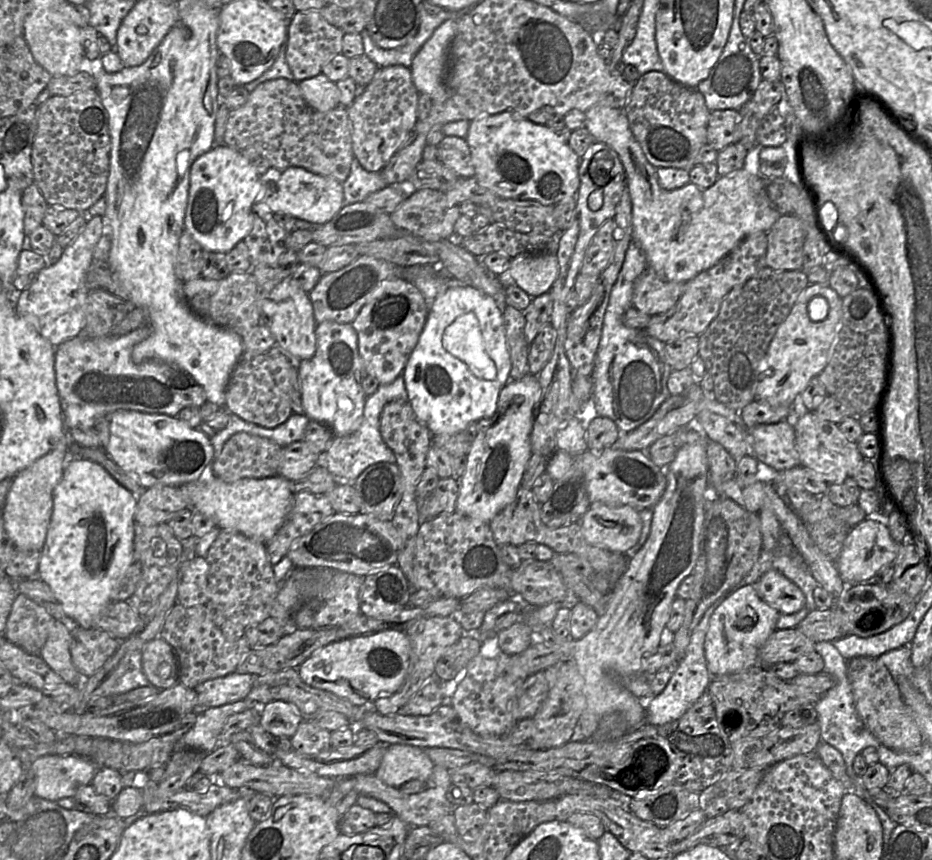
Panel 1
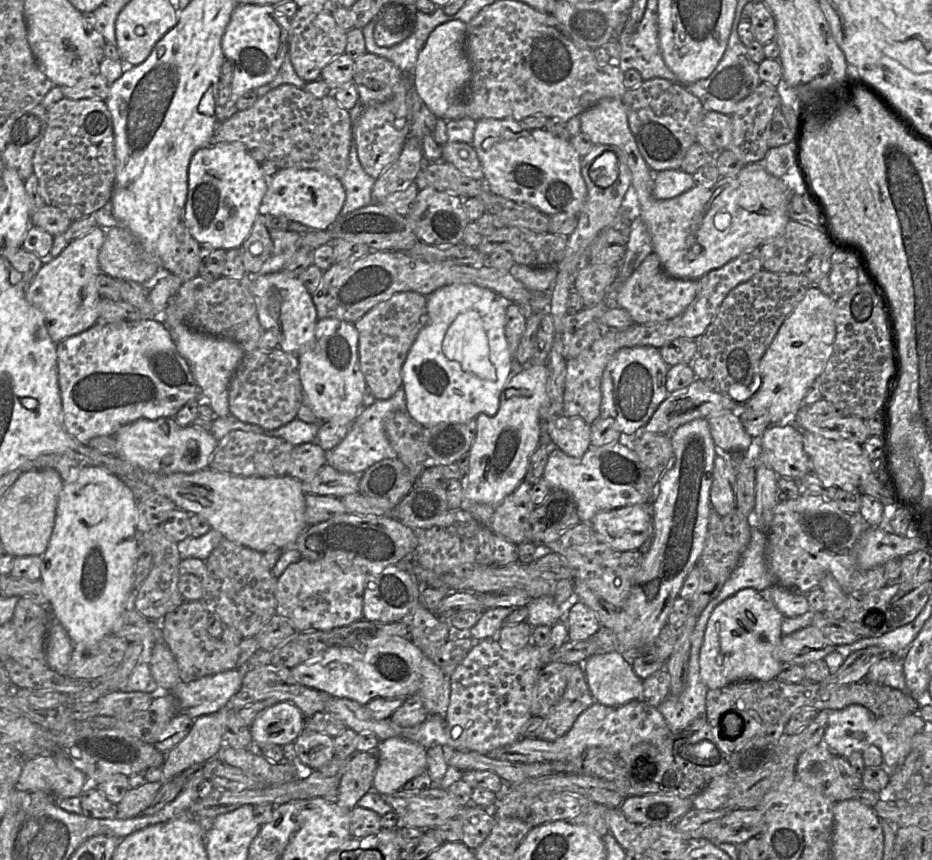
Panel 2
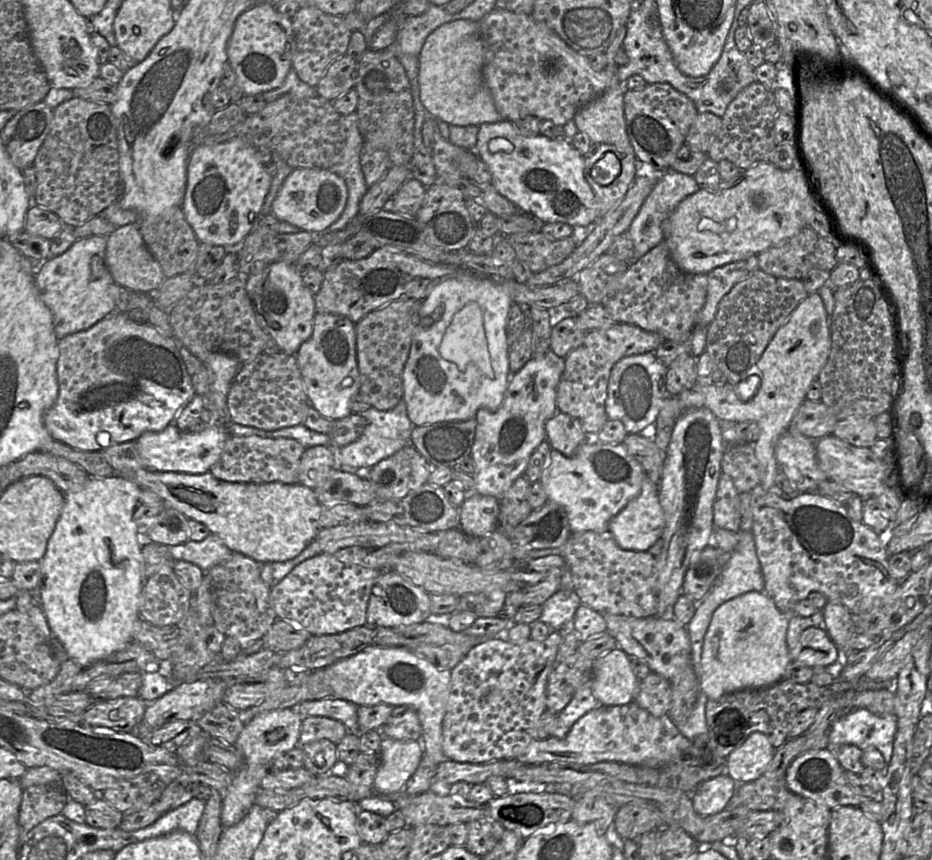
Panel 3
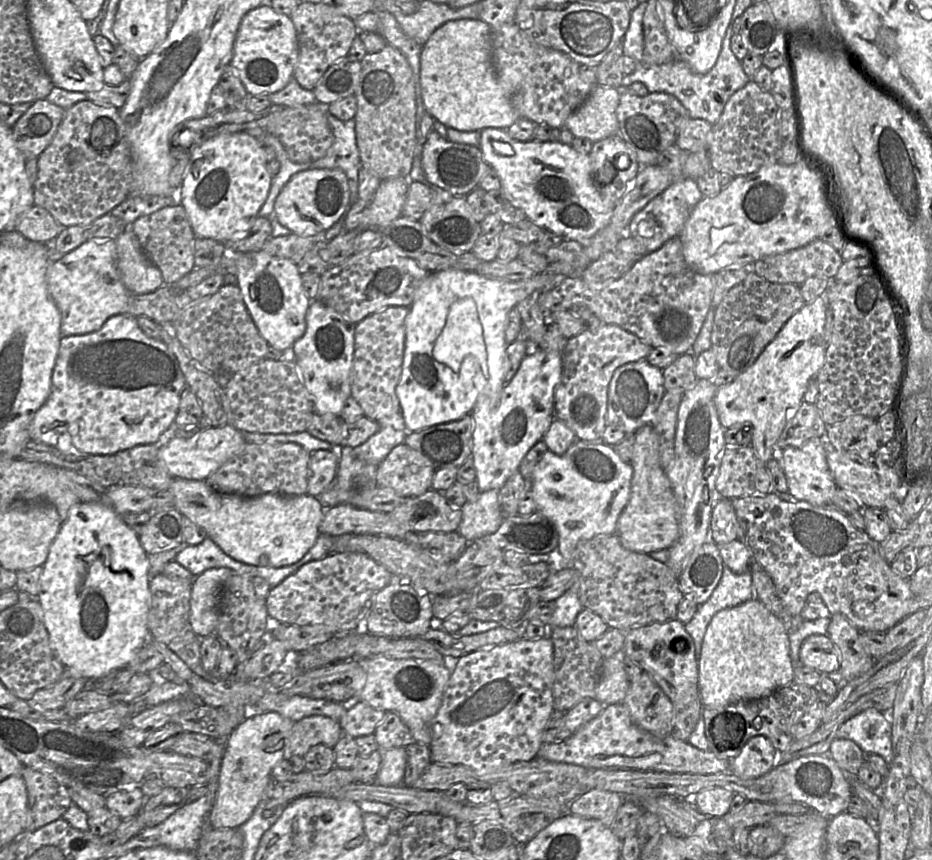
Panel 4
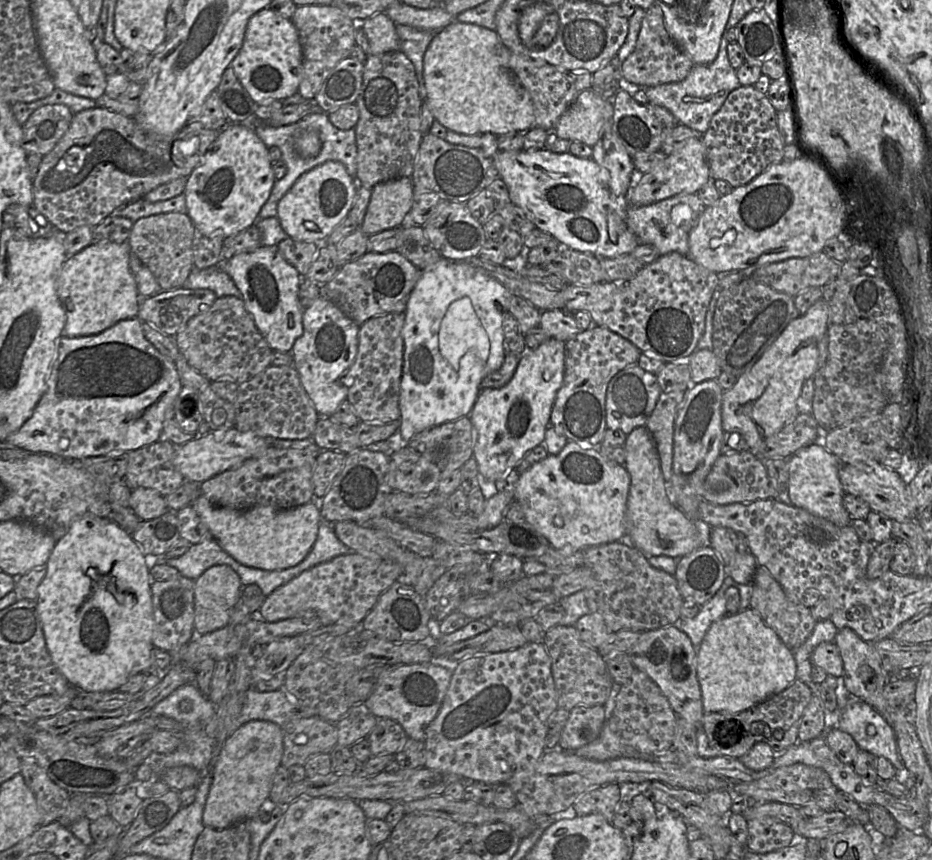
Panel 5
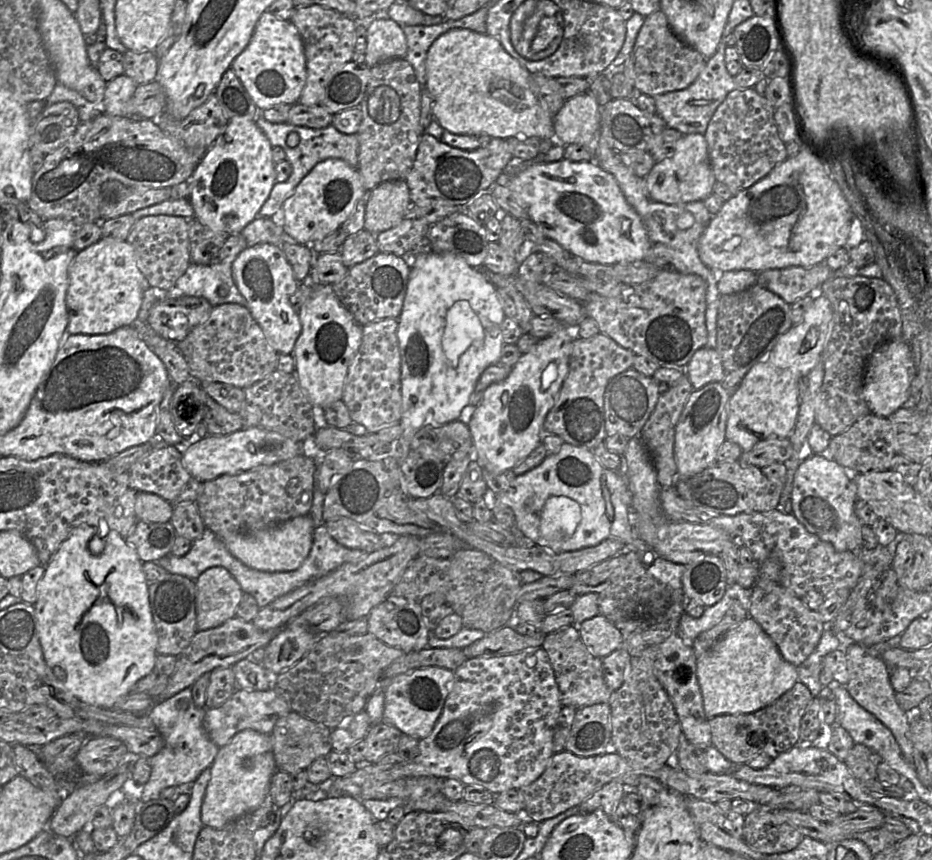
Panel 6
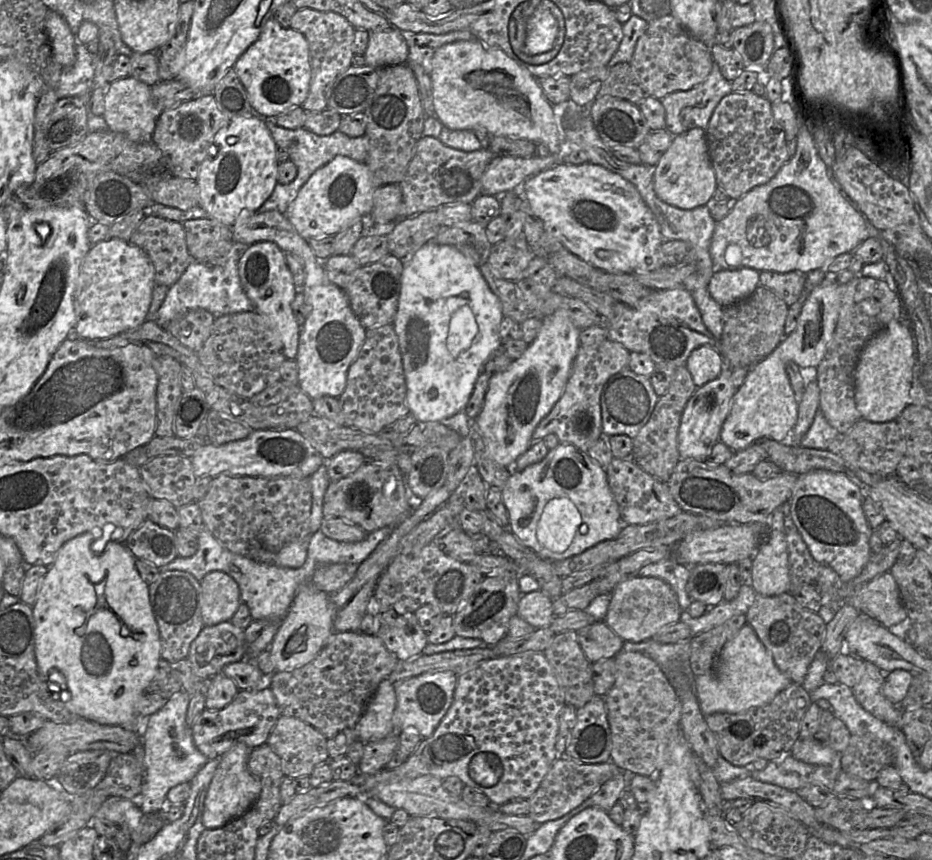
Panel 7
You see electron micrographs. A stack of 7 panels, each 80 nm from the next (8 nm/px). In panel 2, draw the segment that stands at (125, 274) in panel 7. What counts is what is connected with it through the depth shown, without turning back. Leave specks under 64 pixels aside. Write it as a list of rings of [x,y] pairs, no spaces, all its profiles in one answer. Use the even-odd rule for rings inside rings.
[[[96,226],[71,241],[59,256],[42,265],[26,288],[26,299],[44,314],[48,334],[55,343],[89,329],[99,318],[101,297],[96,280],[101,273],[98,254],[105,241],[105,232]]]

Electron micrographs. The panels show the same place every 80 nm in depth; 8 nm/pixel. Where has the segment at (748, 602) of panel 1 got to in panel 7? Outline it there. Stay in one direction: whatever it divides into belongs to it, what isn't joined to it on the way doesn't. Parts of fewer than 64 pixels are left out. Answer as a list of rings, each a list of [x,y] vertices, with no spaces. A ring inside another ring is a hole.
[[[747,623],[725,644],[713,670],[694,676],[695,695],[704,716],[715,713],[737,714],[766,705],[791,684],[791,680],[776,666],[771,654]]]

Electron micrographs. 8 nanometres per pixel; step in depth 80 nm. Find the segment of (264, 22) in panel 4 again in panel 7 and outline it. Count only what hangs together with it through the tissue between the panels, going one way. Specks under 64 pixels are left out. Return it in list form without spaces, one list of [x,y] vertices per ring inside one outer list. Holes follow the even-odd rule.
[[[270,17],[259,37],[236,60],[234,69],[244,86],[254,112],[265,120],[272,120],[305,101],[311,79],[310,50],[300,32],[282,27]]]

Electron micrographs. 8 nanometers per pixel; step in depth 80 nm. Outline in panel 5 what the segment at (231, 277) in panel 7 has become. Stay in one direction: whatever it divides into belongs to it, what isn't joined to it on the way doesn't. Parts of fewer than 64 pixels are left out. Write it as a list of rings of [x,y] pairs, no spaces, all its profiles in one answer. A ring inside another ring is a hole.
[[[217,266],[205,269],[193,268],[182,287],[187,289],[209,289],[217,298],[234,296],[242,299],[240,290],[230,275]]]

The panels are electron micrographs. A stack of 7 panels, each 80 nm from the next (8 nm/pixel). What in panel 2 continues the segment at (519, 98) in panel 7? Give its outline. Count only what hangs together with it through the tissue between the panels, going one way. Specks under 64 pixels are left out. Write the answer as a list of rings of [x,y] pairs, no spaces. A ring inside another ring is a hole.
[[[461,20],[438,25],[429,34],[413,69],[413,86],[420,99],[437,118],[447,121],[466,117],[466,106],[461,99],[472,77],[465,51],[466,31],[467,24]]]

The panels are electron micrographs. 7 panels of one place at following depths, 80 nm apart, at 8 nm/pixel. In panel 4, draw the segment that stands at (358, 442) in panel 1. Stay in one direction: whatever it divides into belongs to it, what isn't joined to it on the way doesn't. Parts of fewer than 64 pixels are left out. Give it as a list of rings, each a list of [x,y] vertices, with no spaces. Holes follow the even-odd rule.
[[[401,412],[382,418],[378,423],[378,432],[352,449],[358,459],[373,465],[379,465],[397,445],[405,444],[404,440],[408,433]]]

